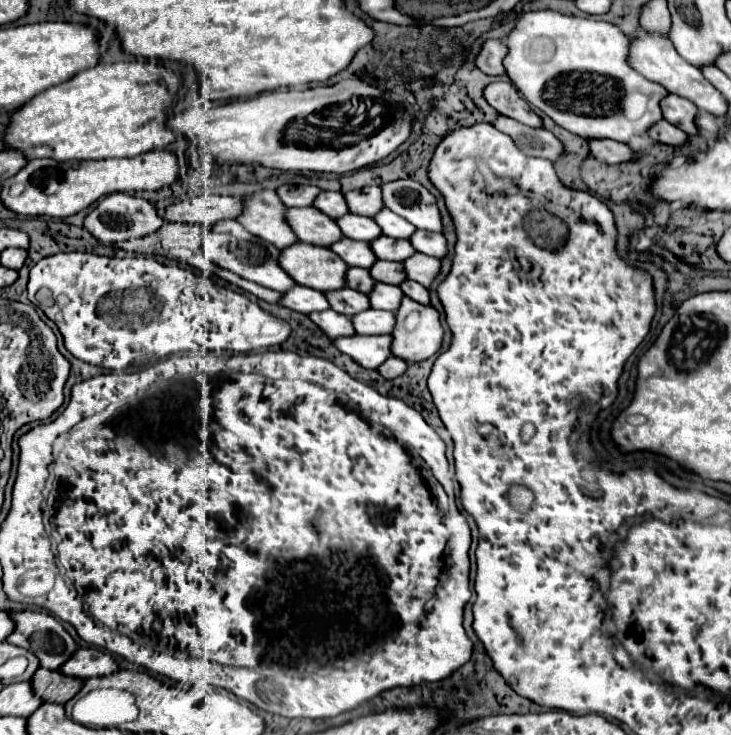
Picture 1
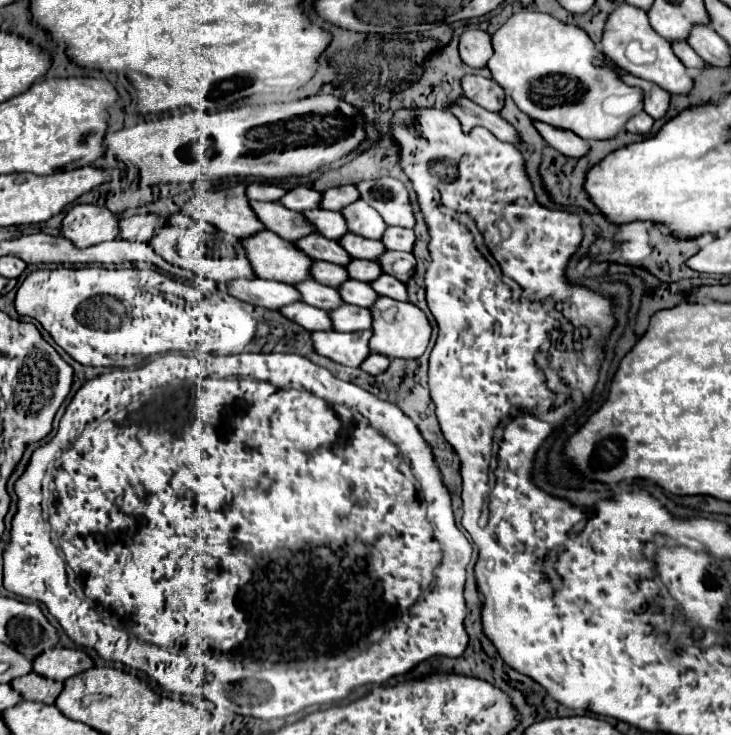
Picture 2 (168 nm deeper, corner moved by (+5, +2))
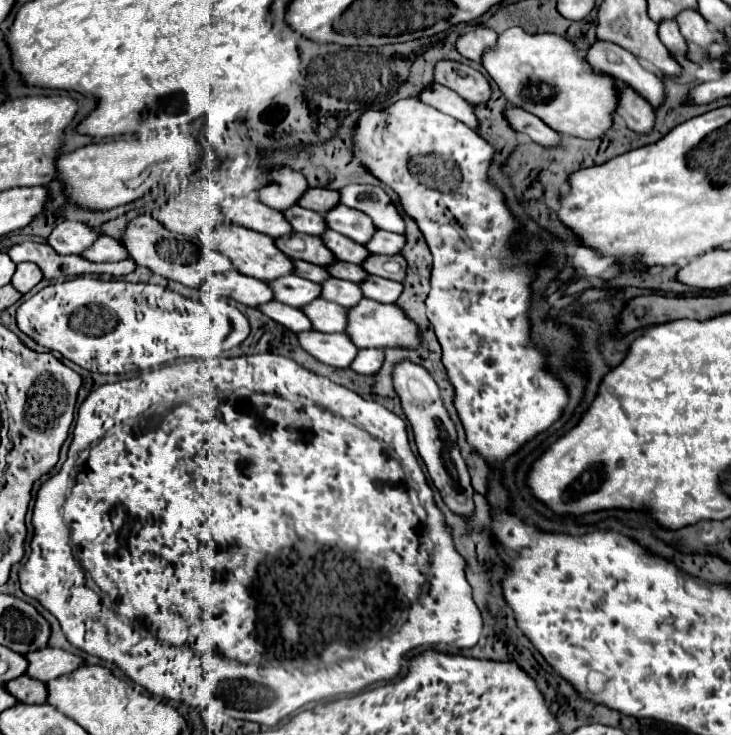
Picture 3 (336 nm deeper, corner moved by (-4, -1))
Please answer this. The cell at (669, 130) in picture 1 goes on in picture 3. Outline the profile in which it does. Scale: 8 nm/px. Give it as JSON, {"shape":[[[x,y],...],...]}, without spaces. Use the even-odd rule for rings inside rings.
{"shape":[[[614,79],[618,93],[618,115],[626,121],[632,131],[650,133],[654,127],[654,109],[652,105],[640,97],[630,85]]]}

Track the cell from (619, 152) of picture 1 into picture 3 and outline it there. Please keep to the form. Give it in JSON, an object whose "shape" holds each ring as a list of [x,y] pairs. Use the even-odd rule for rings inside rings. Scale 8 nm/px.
{"shape":[[[508,105],[504,109],[504,119],[508,121],[508,125],[516,131],[516,133],[524,133],[528,135],[532,141],[544,145],[544,147],[554,147],[560,143],[560,133],[552,131],[550,127],[544,125],[544,121],[540,121],[536,115],[524,111],[522,107],[512,107]]]}

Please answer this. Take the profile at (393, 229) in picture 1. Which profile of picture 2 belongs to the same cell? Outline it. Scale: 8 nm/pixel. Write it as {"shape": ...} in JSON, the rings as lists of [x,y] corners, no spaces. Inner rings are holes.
{"shape":[[[357,200],[357,202],[349,204],[341,212],[343,212],[345,220],[347,220],[349,232],[361,234],[365,238],[379,240],[383,236],[383,232],[389,228],[387,224],[383,224],[383,218],[379,216],[379,212],[375,212],[375,208],[371,208],[363,200]]]}

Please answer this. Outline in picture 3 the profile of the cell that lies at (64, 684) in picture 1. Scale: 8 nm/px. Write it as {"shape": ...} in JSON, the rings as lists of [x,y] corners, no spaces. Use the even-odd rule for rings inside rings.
{"shape":[[[20,675],[18,679],[8,681],[4,687],[20,703],[46,703],[46,699],[48,699],[46,685],[36,679],[30,679],[28,675]]]}

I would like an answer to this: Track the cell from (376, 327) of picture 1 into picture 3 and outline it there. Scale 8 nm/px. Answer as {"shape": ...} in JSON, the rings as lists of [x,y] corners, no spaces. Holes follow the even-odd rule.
{"shape":[[[316,299],[316,303],[308,303],[304,307],[308,319],[312,319],[312,329],[322,333],[344,333],[346,329],[346,309],[330,303],[326,299]]]}

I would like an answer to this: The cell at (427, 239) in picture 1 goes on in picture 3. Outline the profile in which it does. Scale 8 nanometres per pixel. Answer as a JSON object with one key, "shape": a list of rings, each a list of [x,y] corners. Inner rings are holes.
{"shape":[[[376,231],[376,235],[364,245],[368,249],[388,249],[388,251],[370,251],[382,255],[396,255],[404,247],[404,235],[396,235],[390,231]]]}

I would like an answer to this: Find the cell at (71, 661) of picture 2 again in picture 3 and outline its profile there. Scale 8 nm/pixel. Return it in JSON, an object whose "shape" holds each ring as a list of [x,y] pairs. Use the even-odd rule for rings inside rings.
{"shape":[[[44,647],[40,651],[32,651],[32,655],[24,655],[28,661],[28,671],[32,679],[38,679],[42,683],[48,683],[60,675],[66,675],[82,665],[82,659],[54,647]]]}

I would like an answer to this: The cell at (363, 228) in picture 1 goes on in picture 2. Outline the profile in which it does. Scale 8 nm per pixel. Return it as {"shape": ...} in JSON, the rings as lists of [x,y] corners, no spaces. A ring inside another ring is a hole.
{"shape":[[[317,208],[317,210],[307,210],[305,216],[307,216],[307,220],[311,220],[315,224],[319,234],[321,232],[337,232],[337,234],[323,234],[327,238],[339,240],[339,236],[347,234],[347,222],[343,220],[341,212],[331,212],[331,210]]]}

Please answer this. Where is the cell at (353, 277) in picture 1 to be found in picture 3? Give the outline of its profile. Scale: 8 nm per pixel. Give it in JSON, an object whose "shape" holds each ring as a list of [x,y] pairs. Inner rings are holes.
{"shape":[[[292,261],[292,263],[296,263],[294,275],[300,275],[300,277],[304,277],[304,279],[308,279],[308,281],[324,283],[324,281],[330,277],[330,275],[326,273],[326,269],[320,267],[320,265],[312,265],[312,263],[304,263],[304,261]]]}

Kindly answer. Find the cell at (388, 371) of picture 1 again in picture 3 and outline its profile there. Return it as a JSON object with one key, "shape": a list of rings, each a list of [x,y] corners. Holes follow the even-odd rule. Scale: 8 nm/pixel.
{"shape":[[[360,349],[356,359],[352,361],[350,369],[362,375],[374,375],[382,367],[384,351],[382,349]]]}

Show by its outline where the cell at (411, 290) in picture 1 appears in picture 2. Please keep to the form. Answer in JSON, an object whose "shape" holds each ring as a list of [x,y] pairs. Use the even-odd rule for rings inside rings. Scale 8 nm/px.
{"shape":[[[381,274],[377,280],[371,282],[371,288],[375,292],[379,292],[379,296],[389,296],[395,300],[407,300],[407,286],[399,280],[395,280],[395,276]]]}

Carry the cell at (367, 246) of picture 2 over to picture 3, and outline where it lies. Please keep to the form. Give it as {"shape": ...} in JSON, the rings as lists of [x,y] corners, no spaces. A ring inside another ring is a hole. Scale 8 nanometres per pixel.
{"shape":[[[330,229],[324,235],[320,235],[320,239],[324,239],[324,245],[332,251],[332,255],[336,255],[338,261],[348,261],[348,263],[360,265],[370,255],[364,245],[360,245],[336,231],[330,231]]]}

